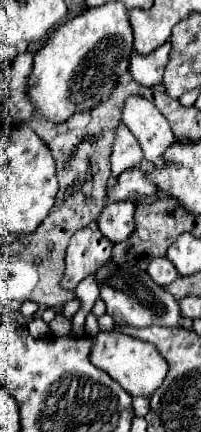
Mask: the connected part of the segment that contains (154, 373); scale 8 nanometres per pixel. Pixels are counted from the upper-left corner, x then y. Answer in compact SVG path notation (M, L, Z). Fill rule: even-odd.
M116 332L98 334L98 344L94 346L90 360L94 366L102 368L116 382L120 382L122 388L132 396L144 396L144 398L152 396L152 392L156 392L156 388L160 388L160 384L164 382L164 376L168 374L168 362L160 356L156 346L152 346L144 340L126 336L126 334L116 334Z

